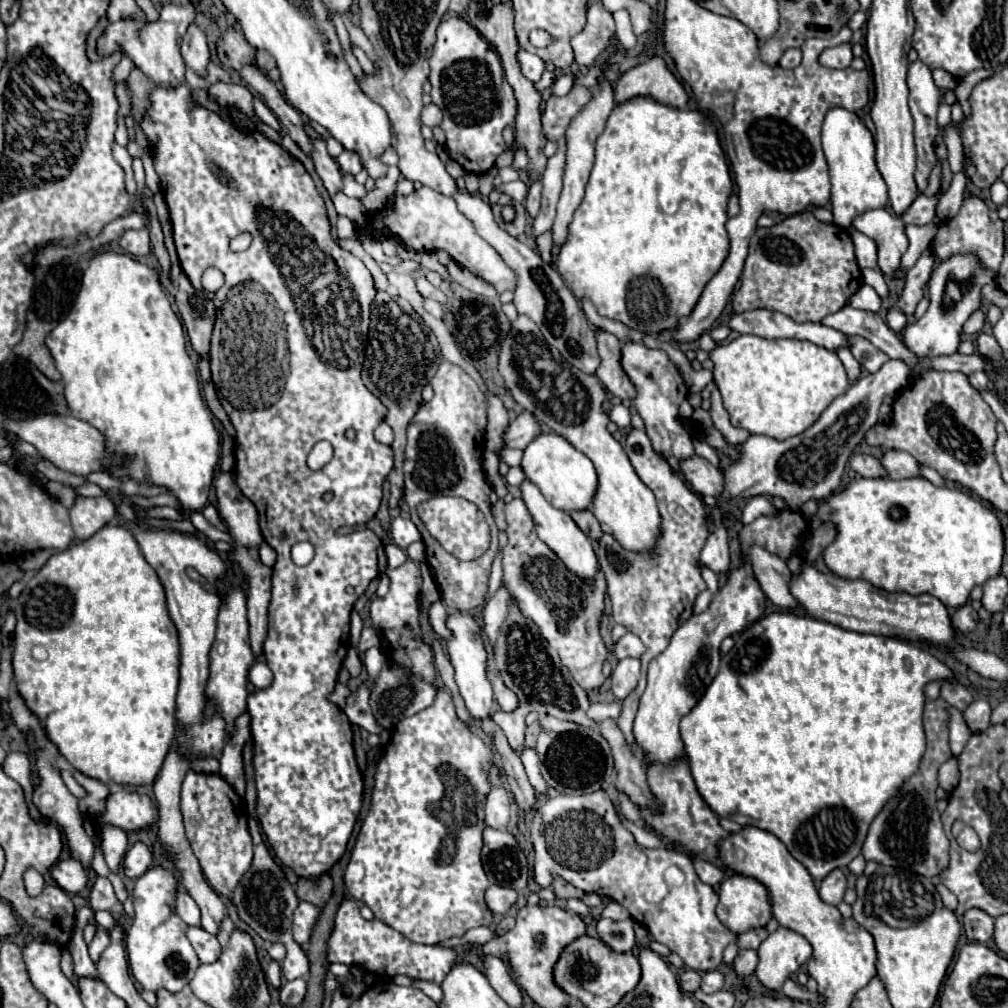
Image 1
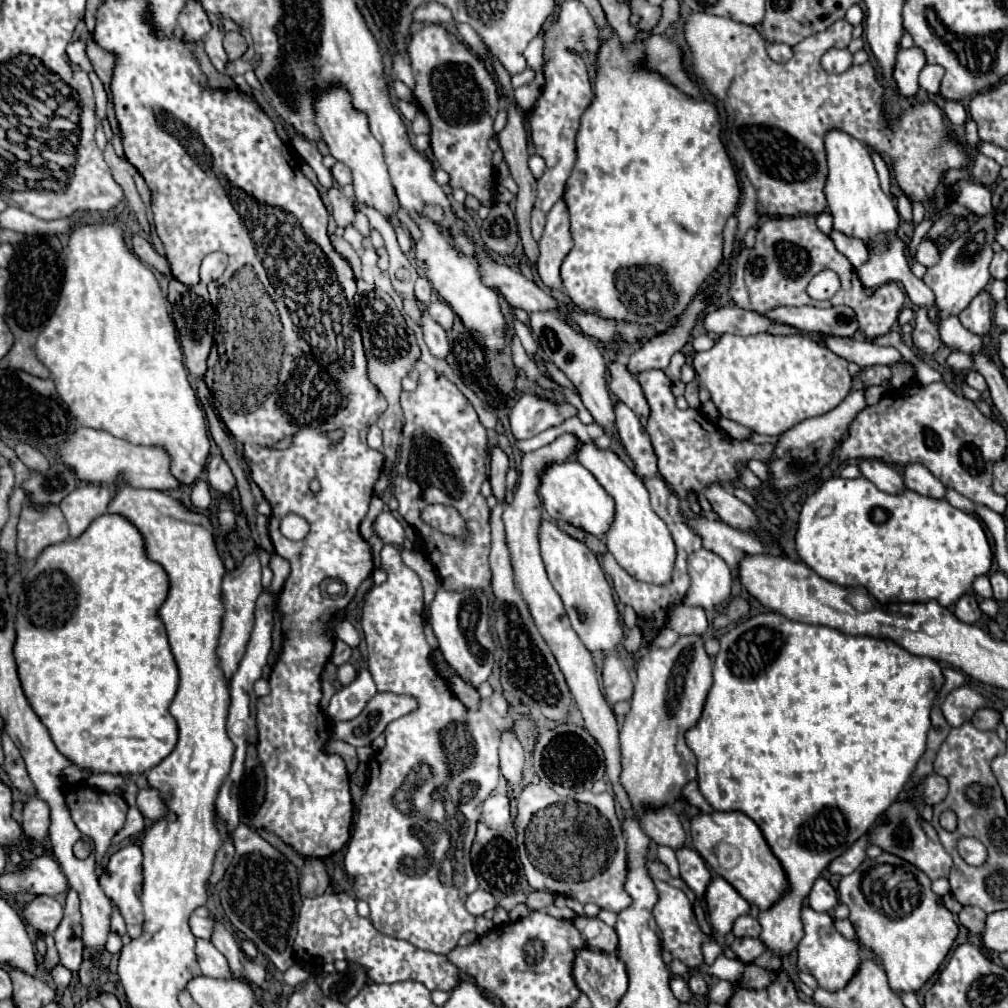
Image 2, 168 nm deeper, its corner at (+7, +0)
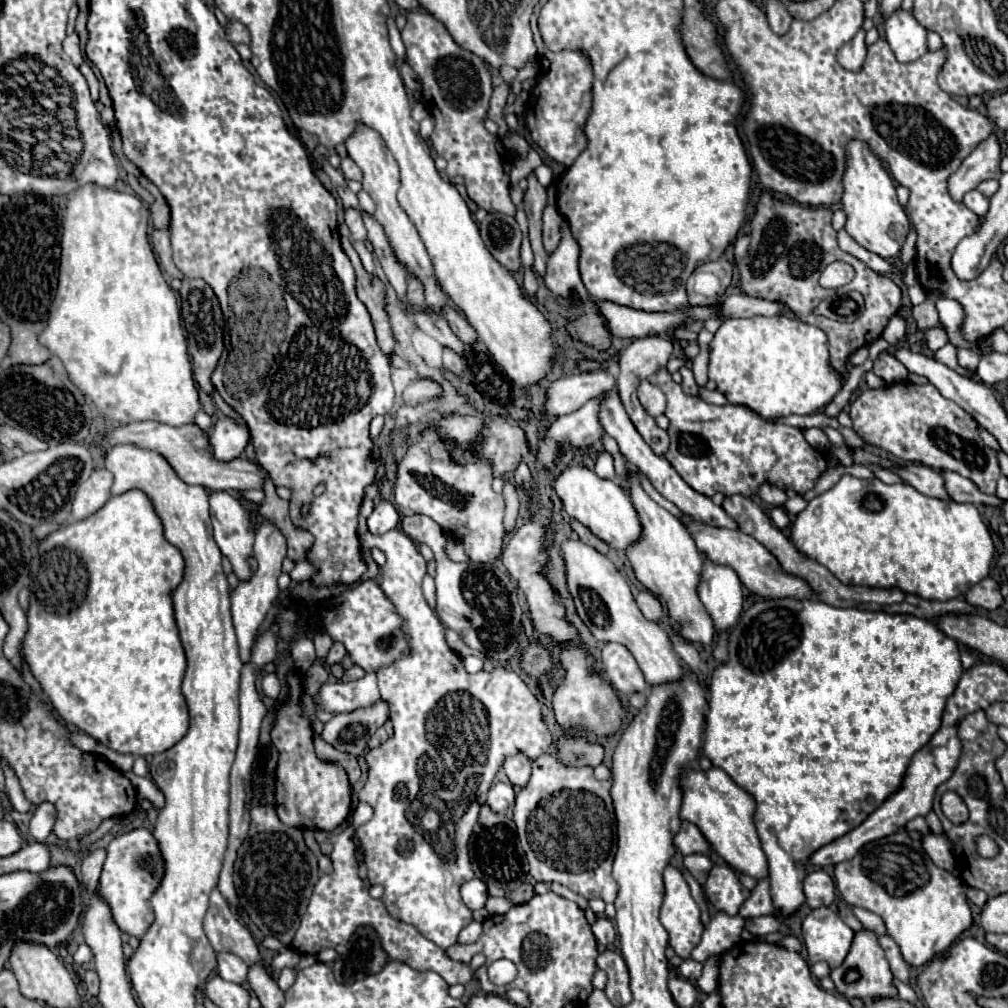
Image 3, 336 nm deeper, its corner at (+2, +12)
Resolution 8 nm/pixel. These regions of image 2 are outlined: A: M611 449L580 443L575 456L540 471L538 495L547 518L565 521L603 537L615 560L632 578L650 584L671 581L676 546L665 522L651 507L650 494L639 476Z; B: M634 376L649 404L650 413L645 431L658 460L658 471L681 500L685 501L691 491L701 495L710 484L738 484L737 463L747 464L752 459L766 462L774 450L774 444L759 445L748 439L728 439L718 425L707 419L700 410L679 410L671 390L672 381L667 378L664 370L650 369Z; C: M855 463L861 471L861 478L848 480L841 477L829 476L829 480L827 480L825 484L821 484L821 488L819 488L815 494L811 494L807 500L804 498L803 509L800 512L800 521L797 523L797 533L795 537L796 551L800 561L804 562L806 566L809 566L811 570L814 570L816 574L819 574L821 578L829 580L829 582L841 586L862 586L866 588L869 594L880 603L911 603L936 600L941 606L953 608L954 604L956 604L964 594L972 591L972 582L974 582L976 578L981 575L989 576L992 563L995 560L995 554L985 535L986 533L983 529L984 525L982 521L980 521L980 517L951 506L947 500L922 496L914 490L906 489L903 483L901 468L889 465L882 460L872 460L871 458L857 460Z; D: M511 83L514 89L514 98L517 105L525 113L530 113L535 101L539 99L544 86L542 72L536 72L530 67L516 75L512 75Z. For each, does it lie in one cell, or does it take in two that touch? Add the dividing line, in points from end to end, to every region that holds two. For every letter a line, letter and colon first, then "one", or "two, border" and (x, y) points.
A: two, border (574, 456), (596, 479), (613, 501), (614, 514), (603, 536)
B: one
C: two, border (862, 477), (868, 478), (879, 489), (889, 493), (897, 493), (905, 489)
D: two, border (537, 72), (533, 79), (513, 88)

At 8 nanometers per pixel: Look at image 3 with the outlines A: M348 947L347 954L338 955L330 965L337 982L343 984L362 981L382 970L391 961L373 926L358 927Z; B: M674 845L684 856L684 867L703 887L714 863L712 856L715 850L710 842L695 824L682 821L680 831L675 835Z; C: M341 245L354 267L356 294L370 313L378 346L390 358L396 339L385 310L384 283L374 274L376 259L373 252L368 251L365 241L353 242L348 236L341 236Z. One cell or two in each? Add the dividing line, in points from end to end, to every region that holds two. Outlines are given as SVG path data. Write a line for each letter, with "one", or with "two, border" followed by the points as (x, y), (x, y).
A: one
B: two, border (684, 856), (692, 853), (703, 853), (711, 857)
C: two, border (353, 242), (352, 246), (361, 264), (369, 273), (373, 274)

